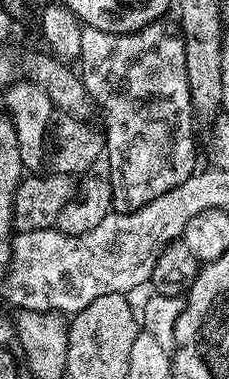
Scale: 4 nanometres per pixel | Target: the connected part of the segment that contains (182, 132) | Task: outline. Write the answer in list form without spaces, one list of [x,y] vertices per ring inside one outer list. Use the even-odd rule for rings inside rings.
[[[160,20],[151,22],[145,28],[141,28],[132,34],[114,34],[113,32],[101,32],[92,26],[86,27],[81,32],[81,52],[83,55],[77,59],[78,65],[83,65],[81,77],[85,88],[89,91],[94,105],[103,109],[103,120],[107,124],[105,129],[105,162],[111,165],[109,181],[111,184],[111,208],[116,214],[128,214],[137,212],[137,208],[145,208],[149,200],[157,200],[157,196],[165,196],[177,184],[185,184],[191,174],[196,173],[195,166],[195,126],[193,111],[191,109],[191,89],[189,88],[189,76],[185,72],[185,44],[182,33],[174,21]]]

